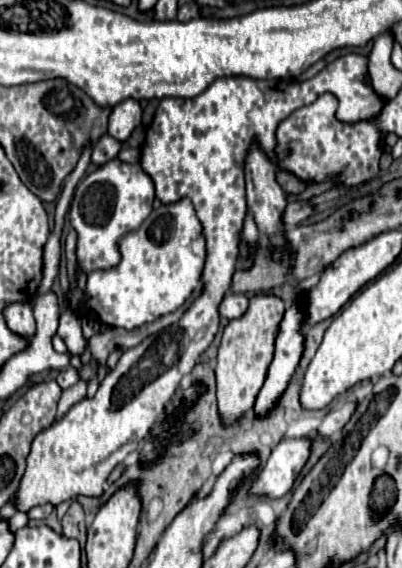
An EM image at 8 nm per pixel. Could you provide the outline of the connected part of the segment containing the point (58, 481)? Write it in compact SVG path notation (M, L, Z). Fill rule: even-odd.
M345 55L337 61L329 63L323 71L319 71L313 79L303 83L293 81L259 81L251 77L221 77L215 79L201 95L193 99L163 99L151 127L147 129L145 143L143 143L143 171L153 179L155 193L161 203L175 203L181 197L189 197L197 211L199 221L203 223L205 237L207 237L207 263L203 271L203 293L195 303L183 313L183 317L173 323L171 327L147 337L143 343L123 351L121 359L117 361L115 369L107 373L101 381L97 393L93 397L85 397L77 405L73 405L61 419L57 419L51 427L43 429L35 439L31 453L27 457L27 471L21 479L17 491L17 507L19 511L29 511L35 505L59 505L69 497L89 495L97 497L103 493L103 483L109 473L133 451L137 451L147 437L149 429L161 419L165 405L175 395L175 389L185 373L191 373L193 365L197 363L199 355L209 347L213 341L217 327L219 327L219 313L217 307L229 291L231 275L235 273L235 263L239 257L239 233L243 227L243 217L247 213L245 203L245 179L243 179L243 159L247 147L253 139L259 139L259 145L267 151L267 155L275 161L275 129L277 125L289 117L295 109L313 103L323 93L333 93L338 100L337 119L353 123L353 121L371 120L379 115L383 101L379 95L363 83L367 73L367 57L361 55Z

